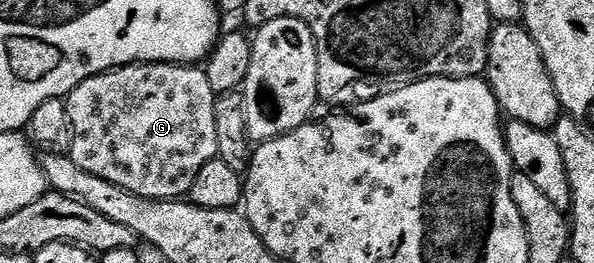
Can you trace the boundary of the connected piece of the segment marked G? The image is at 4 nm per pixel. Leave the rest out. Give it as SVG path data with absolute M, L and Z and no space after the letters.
M135 63L128 67L117 67L115 71L106 71L102 75L88 77L72 93L65 98L68 117L72 117L72 145L68 152L70 159L84 169L84 173L92 173L96 177L104 177L104 181L112 181L112 185L120 185L120 189L128 189L128 193L136 193L136 197L149 199L177 199L189 196L192 181L196 181L196 173L204 169L208 161L218 158L216 149L216 105L212 85L208 85L205 70L198 65L181 63Z

